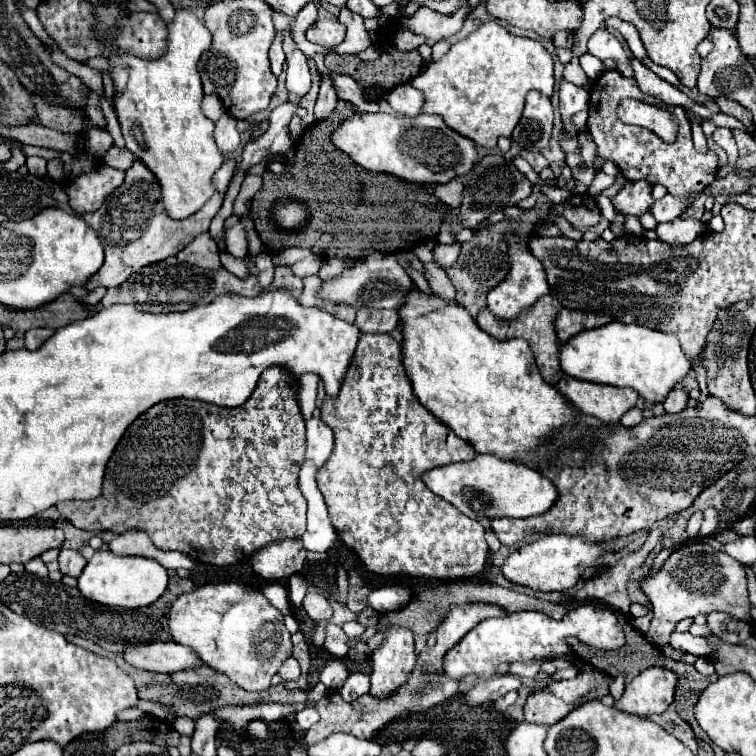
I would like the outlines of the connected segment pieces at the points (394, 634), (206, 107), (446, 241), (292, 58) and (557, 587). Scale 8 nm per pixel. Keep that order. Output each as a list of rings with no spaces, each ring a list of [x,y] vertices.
[[[406,627],[384,631],[384,643],[372,653],[372,687],[374,699],[384,699],[396,693],[410,677],[416,665],[414,633]]]
[[[204,95],[202,99],[202,113],[212,119],[212,121],[218,121],[218,117],[224,113],[224,105],[222,101],[218,99],[218,95]]]
[[[444,221],[444,223],[442,223],[440,233],[438,233],[438,241],[440,241],[440,245],[454,245],[454,243],[456,243],[454,227],[452,227],[448,221]]]
[[[286,29],[286,31],[278,31],[282,35],[282,47],[284,47],[284,53],[286,53],[286,63],[288,63],[288,69],[286,69],[286,87],[290,91],[290,95],[296,99],[304,97],[308,91],[310,91],[310,85],[312,85],[312,77],[310,77],[310,69],[308,69],[308,59],[306,55],[296,47],[294,39],[292,39],[292,33]]]
[[[542,535],[538,541],[532,541],[518,551],[514,551],[504,565],[500,567],[502,575],[514,583],[528,587],[532,591],[566,591],[576,585],[582,573],[596,563],[596,559],[604,553],[600,547],[602,543],[590,543],[584,537],[570,537],[570,535]]]

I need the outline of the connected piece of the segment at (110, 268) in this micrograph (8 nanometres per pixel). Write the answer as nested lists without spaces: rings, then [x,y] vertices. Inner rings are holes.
[[[136,159],[134,165],[130,167],[130,171],[126,171],[124,185],[120,189],[116,189],[110,197],[106,197],[104,205],[96,213],[84,215],[84,221],[90,223],[94,231],[98,231],[98,239],[102,241],[104,253],[106,253],[104,265],[98,269],[98,273],[94,273],[88,279],[86,289],[94,291],[96,287],[106,287],[106,289],[118,287],[138,269],[158,263],[158,261],[164,261],[168,257],[174,257],[188,243],[192,243],[192,239],[196,235],[206,233],[212,217],[222,207],[222,199],[226,195],[228,183],[234,175],[234,167],[236,167],[234,161],[224,161],[224,165],[214,175],[216,191],[210,197],[210,201],[192,217],[182,219],[182,221],[172,221],[170,217],[166,217],[164,205],[160,201],[160,187],[156,183],[156,177],[144,167],[142,161]]]

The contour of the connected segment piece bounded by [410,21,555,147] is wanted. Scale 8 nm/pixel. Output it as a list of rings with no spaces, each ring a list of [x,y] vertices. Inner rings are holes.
[[[490,21],[490,23],[480,25],[466,39],[454,43],[442,59],[432,61],[410,83],[424,95],[422,113],[440,115],[450,129],[454,129],[456,133],[460,133],[464,137],[470,137],[476,145],[496,147],[498,137],[512,135],[512,129],[516,127],[518,119],[522,117],[524,97],[528,91],[536,89],[551,98],[555,85],[554,61],[548,55],[548,51],[542,47],[542,43],[538,43],[534,39],[526,39],[526,37],[516,37],[516,35],[508,33],[496,21]]]

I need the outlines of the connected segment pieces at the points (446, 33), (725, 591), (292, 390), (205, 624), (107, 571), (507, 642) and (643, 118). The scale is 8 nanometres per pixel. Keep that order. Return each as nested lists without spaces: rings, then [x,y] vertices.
[[[468,5],[458,9],[450,17],[430,13],[430,9],[418,9],[418,35],[426,37],[426,39],[432,39],[432,41],[452,37],[454,33],[460,31],[466,13],[468,13]]]
[[[688,541],[680,549],[676,549],[662,569],[648,573],[640,581],[640,589],[652,603],[654,619],[646,633],[646,639],[658,647],[670,641],[670,633],[676,623],[686,617],[696,617],[700,613],[708,615],[710,611],[722,611],[734,615],[742,621],[750,621],[750,601],[746,589],[746,573],[744,567],[702,541]]]
[[[268,367],[262,375],[260,381],[250,395],[250,399],[234,409],[228,407],[216,407],[212,403],[204,401],[192,401],[192,399],[170,399],[162,401],[154,407],[150,407],[146,413],[142,413],[124,433],[120,439],[114,455],[110,457],[110,463],[106,467],[106,477],[104,477],[104,493],[102,497],[94,501],[64,501],[58,503],[56,509],[78,529],[86,531],[114,531],[114,533],[126,533],[128,529],[142,529],[150,535],[154,545],[164,551],[182,551],[190,559],[200,561],[200,563],[210,563],[210,565],[234,565],[248,559],[254,551],[262,549],[264,545],[288,537],[302,537],[306,531],[306,499],[302,491],[298,489],[298,473],[300,465],[304,461],[304,451],[306,451],[306,429],[304,429],[304,417],[298,407],[298,377],[292,375],[284,367]]]
[[[216,583],[182,593],[170,607],[168,629],[172,641],[190,647],[204,665],[224,673],[246,691],[266,691],[270,679],[292,655],[282,613],[260,591],[242,583]]]
[[[104,549],[94,553],[94,557],[88,561],[82,575],[78,577],[78,589],[84,597],[90,597],[90,601],[108,607],[124,609],[138,609],[154,603],[166,591],[166,585],[168,573],[158,561],[146,557],[122,557]]]
[[[520,611],[510,613],[498,619],[486,619],[478,623],[470,633],[462,637],[446,655],[444,655],[444,673],[454,679],[462,681],[466,675],[476,673],[482,679],[488,679],[496,673],[500,663],[514,663],[514,661],[532,661],[544,657],[558,657],[558,659],[572,659],[570,647],[564,643],[564,633],[560,623],[540,611]]]
[[[622,101],[622,105],[618,105],[618,117],[622,117],[622,121],[626,123],[646,127],[670,143],[674,143],[678,135],[678,119],[674,119],[674,115],[670,115],[668,109],[646,105],[642,101]]]

